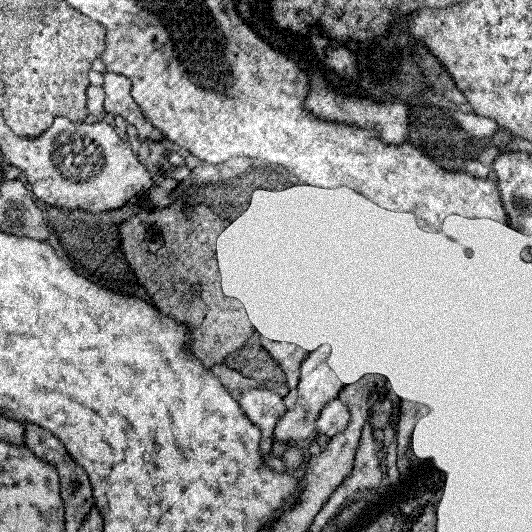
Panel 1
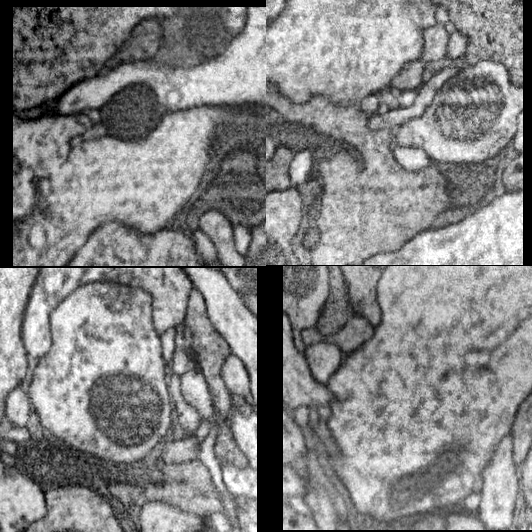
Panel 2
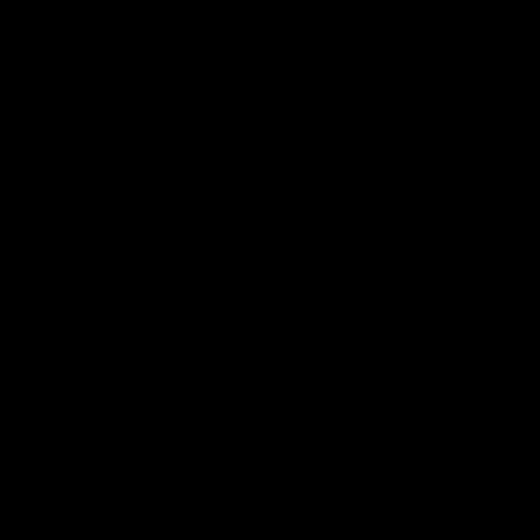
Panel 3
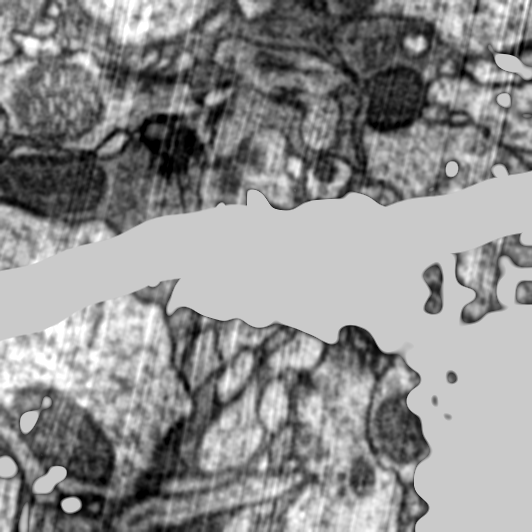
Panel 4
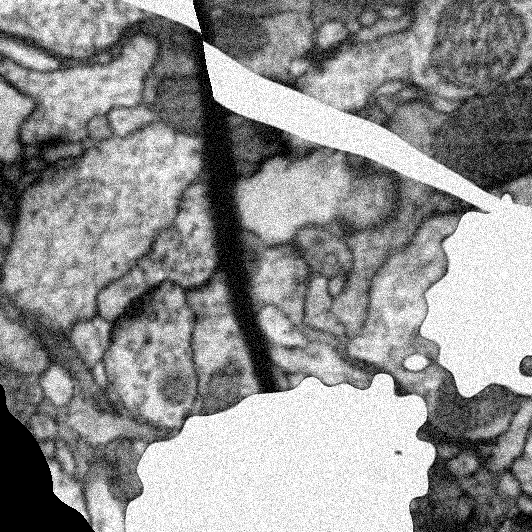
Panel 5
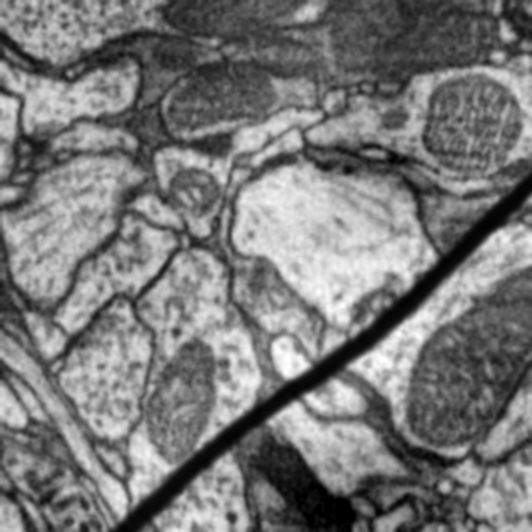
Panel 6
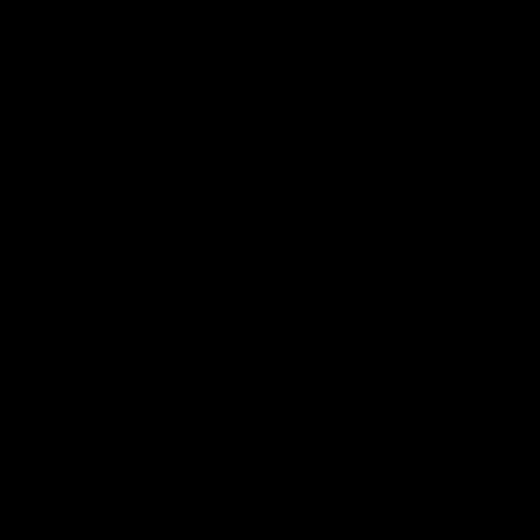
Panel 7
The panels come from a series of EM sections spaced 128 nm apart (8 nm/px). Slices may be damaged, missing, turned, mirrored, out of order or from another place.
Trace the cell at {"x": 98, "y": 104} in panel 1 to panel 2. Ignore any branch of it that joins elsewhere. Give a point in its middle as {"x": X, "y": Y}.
{"x": 456, "y": 45}

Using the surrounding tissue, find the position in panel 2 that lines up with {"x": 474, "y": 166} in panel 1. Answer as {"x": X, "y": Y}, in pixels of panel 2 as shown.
{"x": 101, "y": 128}

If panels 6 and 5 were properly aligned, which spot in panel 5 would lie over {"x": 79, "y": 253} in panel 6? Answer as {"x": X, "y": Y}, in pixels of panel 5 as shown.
{"x": 130, "y": 238}

